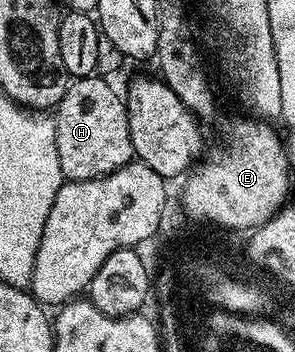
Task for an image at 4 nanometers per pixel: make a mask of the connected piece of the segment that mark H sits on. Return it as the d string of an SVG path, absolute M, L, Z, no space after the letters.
M95 73L84 79L72 79L68 84L62 101L54 108L56 120L56 148L58 149L58 165L65 180L97 179L103 175L122 169L127 163L133 162L134 152L130 141L130 125L125 100L111 87L107 78Z

